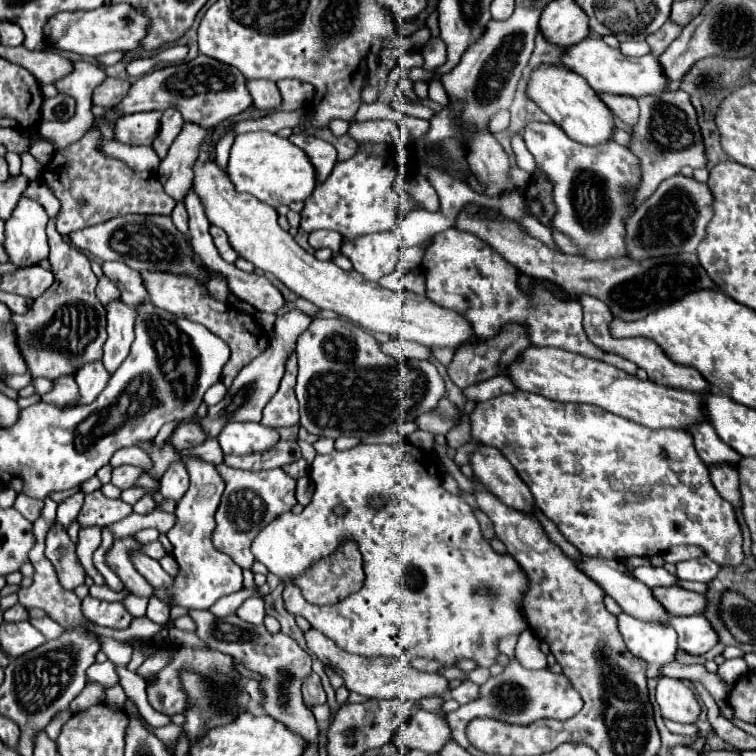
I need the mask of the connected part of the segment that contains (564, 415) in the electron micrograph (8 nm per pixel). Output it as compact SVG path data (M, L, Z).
M514 390L510 394L500 394L496 398L490 398L486 402L478 402L474 412L470 414L470 430L472 430L472 438L486 444L486 446L494 446L502 452L502 456L516 468L518 476L526 482L526 486L530 488L530 492L534 494L536 506L544 512L544 516L548 520L552 520L558 530L562 532L562 536L574 544L580 554L584 556L598 556L598 558L630 558L630 556L644 556L650 558L654 554L664 554L668 548L678 546L678 544L696 544L700 548L706 550L706 554L718 562L720 566L738 566L744 560L742 554L742 532L740 526L736 522L736 514L732 504L728 504L728 500L724 500L718 490L712 486L710 478L708 478L708 466L704 462L700 462L700 456L696 454L694 446L692 446L692 436L684 430L678 428L666 428L666 430L650 430L646 426L640 426L636 422L630 422L622 416L616 416L612 412L606 412L604 408L596 408L592 404L570 404L570 402L554 402L548 400L540 394L530 394L530 392L520 392Z

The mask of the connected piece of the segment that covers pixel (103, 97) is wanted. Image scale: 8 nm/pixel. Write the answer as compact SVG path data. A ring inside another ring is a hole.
M106 78L98 88L92 92L92 106L102 106L102 108L112 108L124 94L128 92L130 82L118 80L118 78Z

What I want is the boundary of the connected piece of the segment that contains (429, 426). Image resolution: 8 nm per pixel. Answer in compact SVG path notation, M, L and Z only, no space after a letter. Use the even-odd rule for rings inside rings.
M442 400L432 412L422 414L414 419L421 430L432 432L432 434L446 434L452 426L454 420L458 418L458 410L452 402Z

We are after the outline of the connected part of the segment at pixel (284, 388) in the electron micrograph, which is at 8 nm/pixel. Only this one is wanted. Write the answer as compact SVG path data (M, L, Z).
M292 354L285 364L285 372L278 392L274 394L274 398L266 404L266 408L262 412L260 422L264 426L266 424L268 426L292 426L292 424L298 424L300 416L298 416L298 402L296 402L296 394L294 394L297 371L297 356Z

